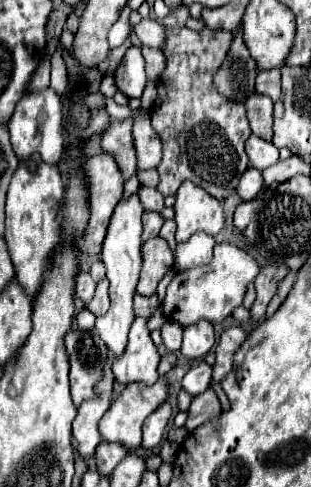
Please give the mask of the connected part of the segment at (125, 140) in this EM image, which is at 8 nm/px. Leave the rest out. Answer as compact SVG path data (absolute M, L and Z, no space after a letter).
M111 119L109 127L101 131L101 147L105 153L111 153L115 157L125 181L137 171L131 125L131 119Z

